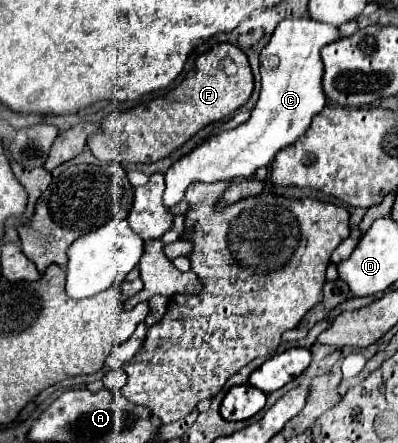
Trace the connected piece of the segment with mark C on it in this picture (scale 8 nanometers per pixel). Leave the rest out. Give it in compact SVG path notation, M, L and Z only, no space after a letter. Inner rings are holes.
M309 16L281 20L281 24L277 24L269 44L259 54L259 60L261 60L261 94L259 94L259 100L257 100L257 104L255 104L255 108L251 112L251 118L247 122L239 124L233 130L227 130L227 132L221 132L221 134L213 136L203 146L195 148L193 152L189 152L181 160L177 160L165 172L167 188L165 188L163 204L167 208L171 208L177 202L181 202L187 186L191 182L195 182L195 180L199 180L199 182L217 182L217 180L227 180L227 178L247 178L257 168L267 166L281 148L293 144L293 140L303 136L305 130L311 124L311 118L317 112L321 112L325 102L327 102L325 92L323 92L323 84L321 84L321 80L323 80L323 62L321 62L319 52L321 52L323 46L327 46L327 44L331 44L331 42L335 42L339 38L341 38L341 32L339 32L337 26L315 22Z

